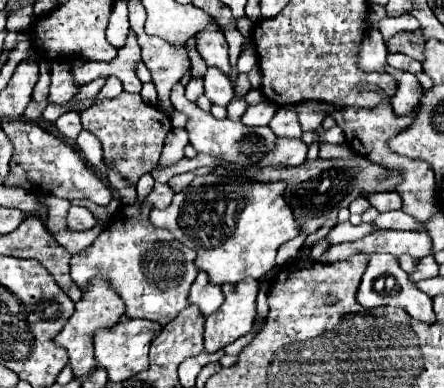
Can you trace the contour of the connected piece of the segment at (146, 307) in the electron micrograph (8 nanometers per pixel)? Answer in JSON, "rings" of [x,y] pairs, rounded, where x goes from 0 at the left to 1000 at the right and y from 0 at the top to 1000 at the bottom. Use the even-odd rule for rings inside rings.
{"rings":[[[351,472],[324,523],[306,518],[302,528],[275,534],[275,544],[248,570],[248,580],[239,580],[207,637],[180,657],[162,657],[158,709],[180,750],[194,750],[198,724],[225,709],[279,776],[284,817],[356,827],[365,843],[423,791],[419,750],[446,709],[437,688],[437,647],[410,637],[410,626],[392,626],[392,611],[378,595],[356,595],[333,570],[333,544],[342,534],[378,534],[387,503],[392,497],[378,477]]]}

